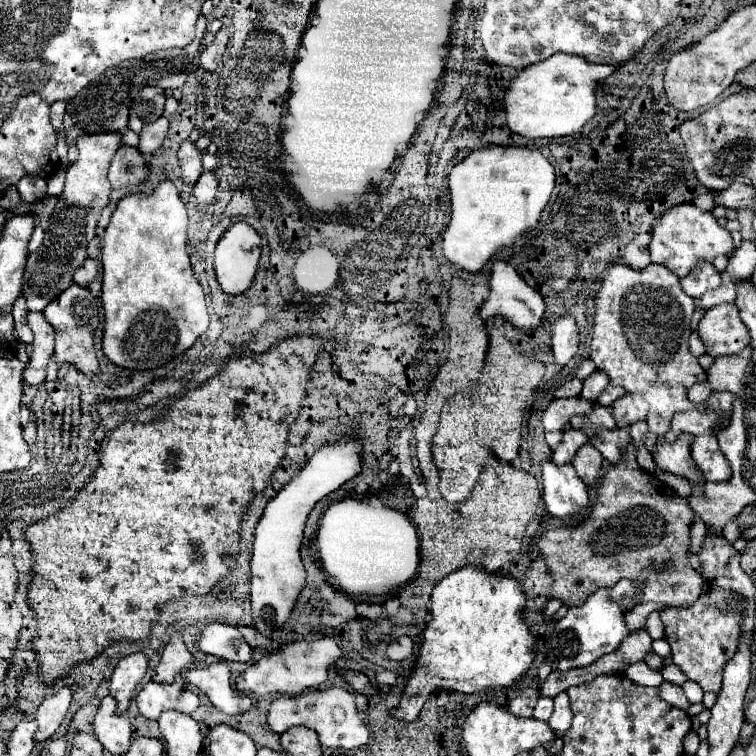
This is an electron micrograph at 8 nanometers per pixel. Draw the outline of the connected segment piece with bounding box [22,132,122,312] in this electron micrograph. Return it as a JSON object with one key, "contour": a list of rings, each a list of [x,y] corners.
{"contour":[[[92,134],[80,136],[76,146],[80,156],[74,164],[66,168],[66,184],[64,192],[58,198],[58,204],[50,216],[50,228],[44,236],[44,246],[38,252],[28,256],[24,280],[22,280],[22,296],[28,302],[28,310],[42,312],[62,290],[72,284],[72,272],[82,266],[86,258],[86,242],[96,234],[96,222],[100,218],[102,208],[108,204],[110,182],[106,178],[110,162],[120,148],[122,134]]]}

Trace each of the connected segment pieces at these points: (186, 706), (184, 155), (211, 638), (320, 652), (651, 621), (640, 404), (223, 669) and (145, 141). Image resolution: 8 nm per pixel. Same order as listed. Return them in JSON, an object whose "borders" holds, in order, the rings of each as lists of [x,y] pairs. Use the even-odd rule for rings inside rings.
{"borders":[[[[176,676],[172,684],[148,682],[136,696],[138,710],[150,720],[158,720],[164,710],[178,710],[192,714],[198,708],[198,696],[188,688],[182,676]]],[[[184,140],[178,150],[178,160],[180,160],[184,182],[196,184],[198,176],[202,174],[202,152],[190,140]]],[[[212,622],[202,630],[200,640],[196,642],[196,648],[220,660],[248,662],[252,656],[252,648],[244,640],[240,630],[236,626],[220,624],[220,622]]],[[[320,638],[320,640],[300,640],[284,644],[278,652],[270,652],[264,658],[260,658],[254,666],[246,668],[236,678],[236,688],[240,692],[254,692],[254,694],[288,694],[296,696],[298,692],[304,692],[306,688],[320,686],[328,678],[328,666],[336,662],[342,656],[342,650],[332,638]]],[[[652,612],[646,620],[646,632],[656,640],[656,638],[662,638],[664,636],[664,626],[662,626],[662,620],[660,620],[660,614],[658,612]]],[[[640,392],[624,394],[612,404],[612,416],[620,428],[646,420],[646,414],[648,414],[648,404]]],[[[216,662],[210,666],[196,666],[186,670],[186,680],[202,690],[210,702],[224,714],[244,714],[250,710],[252,700],[246,694],[240,694],[230,684],[230,668],[226,662]]],[[[160,116],[156,122],[146,124],[140,134],[138,150],[140,152],[156,152],[162,146],[166,132],[168,132],[168,118],[166,116]]]]}

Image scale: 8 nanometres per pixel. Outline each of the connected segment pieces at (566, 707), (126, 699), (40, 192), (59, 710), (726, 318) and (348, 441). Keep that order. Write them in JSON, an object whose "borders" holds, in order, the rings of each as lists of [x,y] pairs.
{"borders":[[[[562,692],[562,694],[558,694],[554,698],[554,712],[552,712],[548,724],[558,734],[564,734],[570,728],[570,724],[572,724],[572,710],[570,710],[570,702],[568,702],[568,694],[566,692]]],[[[142,652],[122,658],[114,668],[114,674],[110,678],[110,694],[118,702],[118,714],[122,714],[128,708],[136,692],[136,686],[142,682],[146,670],[148,670],[148,656]]],[[[24,176],[24,180],[18,180],[18,192],[24,202],[36,202],[46,194],[46,180],[40,176]]],[[[66,686],[60,688],[56,694],[42,700],[42,704],[38,706],[38,712],[36,712],[38,730],[34,734],[34,740],[44,742],[56,732],[56,728],[62,724],[62,720],[66,716],[70,700],[72,700],[72,692]]],[[[718,304],[698,322],[698,336],[710,356],[736,354],[750,344],[748,330],[736,312],[736,304]]],[[[340,436],[332,442],[322,444],[312,458],[308,458],[306,466],[290,478],[290,482],[268,500],[260,522],[254,532],[254,552],[252,552],[252,616],[254,616],[254,630],[270,636],[272,630],[282,626],[292,608],[296,604],[298,594],[304,588],[306,570],[300,558],[300,546],[304,538],[304,526],[308,514],[316,506],[318,500],[328,496],[330,492],[338,490],[342,484],[352,480],[362,470],[362,442],[354,436]]]]}

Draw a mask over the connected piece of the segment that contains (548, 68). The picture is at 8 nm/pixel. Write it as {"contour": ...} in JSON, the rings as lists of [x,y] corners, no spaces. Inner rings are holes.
{"contour":[[[552,54],[548,60],[540,60],[520,70],[506,94],[504,110],[508,128],[524,138],[556,138],[578,132],[596,112],[594,88],[614,72],[604,64],[590,64],[584,56]]]}

